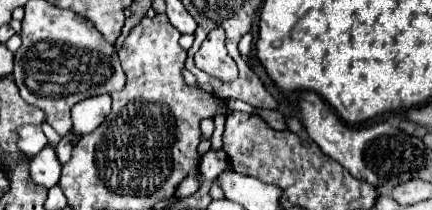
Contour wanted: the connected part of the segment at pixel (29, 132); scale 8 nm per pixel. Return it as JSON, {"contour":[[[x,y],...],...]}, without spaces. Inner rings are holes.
{"contour":[[[25,125],[25,127],[19,129],[17,145],[25,155],[35,157],[47,145],[47,137],[45,137],[45,133],[41,131],[39,125]]]}

